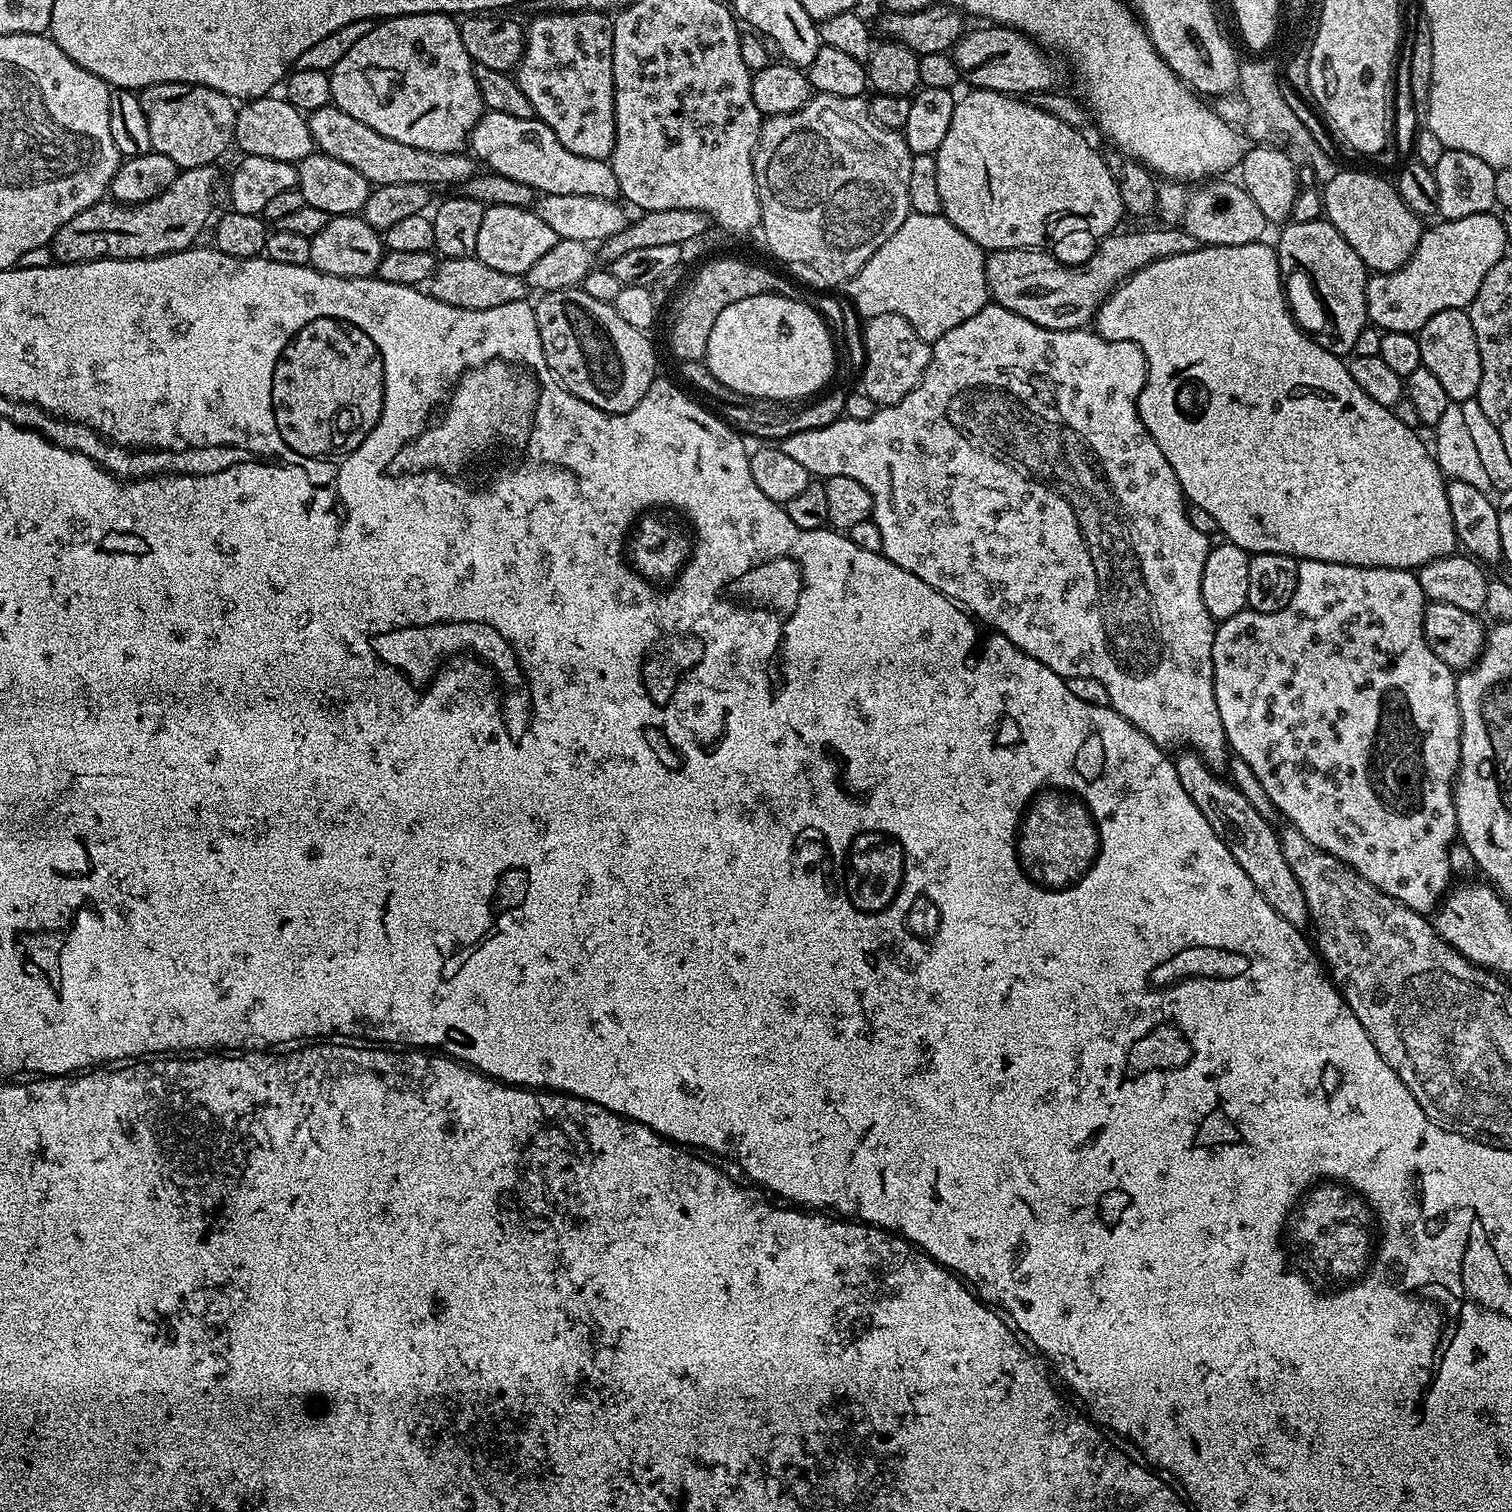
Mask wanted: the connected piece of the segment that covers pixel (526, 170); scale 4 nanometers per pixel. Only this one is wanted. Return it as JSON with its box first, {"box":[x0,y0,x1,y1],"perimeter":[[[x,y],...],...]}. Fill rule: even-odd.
{"box":[470,111,620,200],"perimeter":[[[485,111],[472,131],[470,152],[485,169],[514,178],[514,182],[526,182],[537,194],[586,194],[607,200],[620,196],[618,178],[614,178],[608,160],[582,158],[582,154],[566,150],[558,142],[558,134],[538,119],[510,118],[510,114]]]}

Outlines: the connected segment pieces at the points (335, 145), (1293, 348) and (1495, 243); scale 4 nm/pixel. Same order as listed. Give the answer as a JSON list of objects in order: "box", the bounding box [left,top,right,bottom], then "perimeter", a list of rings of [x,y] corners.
[{"box":[306,106,478,186],"perimeter":[[[335,106],[319,108],[307,113],[306,119],[310,126],[313,145],[330,158],[338,158],[338,162],[346,162],[346,166],[354,166],[354,170],[358,170],[358,174],[362,174],[373,186],[394,186],[401,182],[429,186],[435,184],[459,186],[478,172],[477,161],[467,151],[418,150],[418,146],[406,146],[403,142],[394,142],[394,138],[386,138],[386,134],[378,134],[378,130],[370,130],[370,126],[358,122],[358,118],[350,118],[350,114]]]},{"box":[1094,242,1458,570],"perimeter":[[[1259,242],[1240,246],[1201,246],[1194,250],[1194,254],[1178,254],[1177,256],[1167,256],[1161,260],[1156,260],[1150,266],[1133,272],[1123,284],[1119,284],[1108,295],[1108,299],[1100,305],[1100,309],[1096,311],[1094,317],[1095,331],[1099,332],[1102,338],[1107,340],[1133,340],[1144,352],[1144,357],[1148,359],[1148,377],[1144,379],[1144,388],[1140,392],[1140,398],[1137,400],[1136,405],[1140,411],[1142,422],[1150,434],[1150,438],[1154,438],[1158,450],[1162,450],[1162,454],[1166,454],[1166,462],[1170,462],[1170,466],[1180,483],[1180,489],[1184,491],[1187,503],[1189,505],[1197,504],[1224,531],[1223,539],[1227,543],[1237,544],[1238,547],[1246,549],[1249,554],[1253,552],[1273,552],[1274,554],[1294,556],[1300,560],[1321,560],[1322,562],[1334,562],[1335,564],[1362,566],[1363,568],[1406,568],[1409,570],[1419,570],[1423,564],[1429,564],[1432,560],[1453,555],[1457,551],[1458,543],[1454,528],[1454,518],[1450,514],[1450,502],[1447,501],[1446,477],[1440,471],[1440,467],[1436,463],[1436,457],[1430,451],[1429,445],[1427,443],[1424,445],[1420,441],[1420,432],[1417,429],[1403,425],[1395,417],[1393,409],[1386,406],[1378,406],[1378,402],[1374,402],[1374,398],[1369,398],[1358,387],[1358,382],[1354,382],[1354,378],[1350,378],[1350,370],[1347,363],[1341,357],[1330,354],[1330,350],[1322,350],[1322,346],[1318,346],[1318,342],[1314,342],[1312,337],[1297,324],[1288,303],[1284,281],[1280,274],[1280,263],[1276,257],[1276,249],[1271,243],[1266,243]]]},{"box":[1366,211,1510,333],"perimeter":[[[1495,211],[1483,212],[1482,214],[1470,214],[1470,218],[1458,218],[1457,220],[1441,219],[1440,224],[1436,224],[1433,228],[1425,227],[1420,233],[1420,241],[1414,250],[1414,254],[1405,264],[1398,270],[1393,272],[1378,272],[1368,277],[1368,285],[1366,286],[1366,306],[1368,307],[1369,321],[1375,327],[1384,332],[1411,332],[1419,333],[1422,326],[1426,326],[1426,322],[1430,322],[1430,318],[1434,318],[1434,314],[1438,314],[1447,308],[1463,308],[1467,309],[1470,302],[1474,302],[1474,294],[1478,294],[1478,286],[1482,286],[1482,278],[1486,278],[1486,274],[1490,274],[1490,270],[1494,270],[1494,266],[1499,260],[1505,259],[1506,253],[1510,246],[1506,242],[1506,230],[1504,229],[1503,219]]]}]

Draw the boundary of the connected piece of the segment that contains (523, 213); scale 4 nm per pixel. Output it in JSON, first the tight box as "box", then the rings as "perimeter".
{"box":[476,205,558,276],"perimeter":[[[487,205],[482,214],[482,226],[478,230],[476,259],[494,266],[494,270],[506,270],[506,274],[524,276],[546,250],[553,248],[558,237],[531,207]]]}

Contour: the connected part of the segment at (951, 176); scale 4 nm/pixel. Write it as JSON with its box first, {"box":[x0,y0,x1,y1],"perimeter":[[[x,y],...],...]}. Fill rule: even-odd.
{"box":[934,88,1126,252],"perimeter":[[[972,88],[963,97],[957,99],[954,106],[954,114],[950,118],[950,130],[946,130],[946,138],[942,138],[942,146],[934,154],[938,166],[938,195],[942,197],[942,215],[966,238],[970,238],[979,248],[988,252],[1001,252],[1007,248],[1043,249],[1044,244],[1052,244],[1055,240],[1064,240],[1075,232],[1089,232],[1095,238],[1111,236],[1121,227],[1120,219],[1125,219],[1126,213],[1122,206],[1122,194],[1118,194],[1118,182],[1116,176],[1108,169],[1108,163],[1103,155],[1092,149],[1090,141],[1084,137],[1085,133],[1078,128],[1066,126],[1066,122],[1058,122],[1054,114],[1046,114],[1046,110],[1038,110],[1030,106],[1027,99],[1017,98],[1006,92],[995,92],[985,88]]]}

